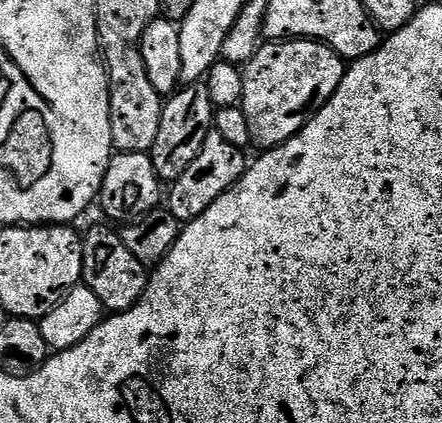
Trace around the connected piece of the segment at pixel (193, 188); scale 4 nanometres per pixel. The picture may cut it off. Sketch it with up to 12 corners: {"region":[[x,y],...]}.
{"region":[[210,131],[168,188],[183,225],[207,213],[247,170],[242,148]]}

